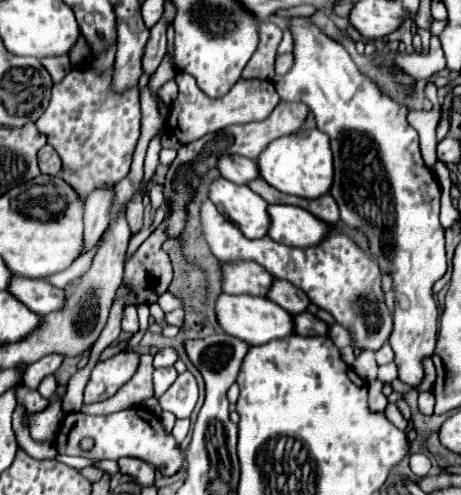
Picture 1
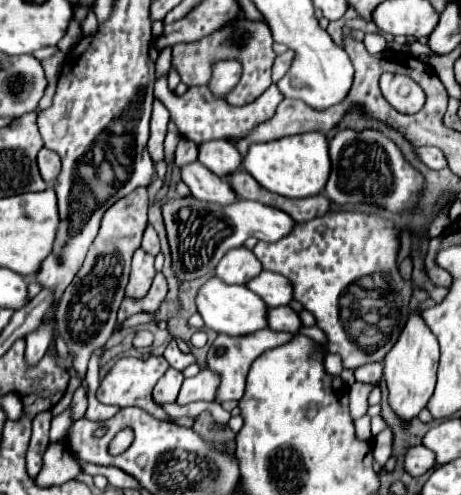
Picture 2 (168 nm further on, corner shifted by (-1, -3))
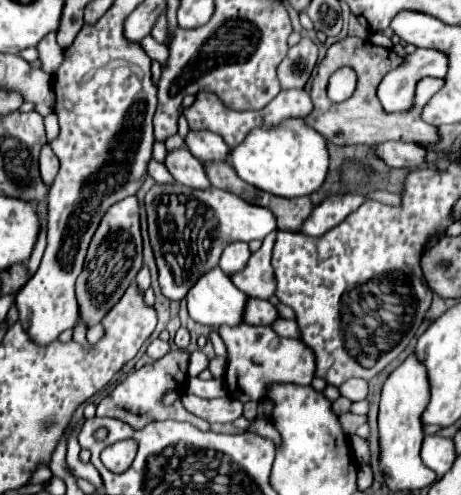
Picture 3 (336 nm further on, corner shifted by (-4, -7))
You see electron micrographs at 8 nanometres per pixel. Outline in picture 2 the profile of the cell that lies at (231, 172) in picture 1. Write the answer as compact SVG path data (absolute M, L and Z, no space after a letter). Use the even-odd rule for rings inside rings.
M209 141L199 145L199 163L203 163L207 169L211 169L219 177L227 177L233 171L241 167L241 155L237 147L229 141Z

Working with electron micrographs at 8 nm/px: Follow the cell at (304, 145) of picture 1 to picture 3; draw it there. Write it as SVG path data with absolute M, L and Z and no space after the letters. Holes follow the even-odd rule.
M288 119L276 129L254 129L242 145L230 151L230 163L236 173L250 185L278 195L278 197L304 197L318 191L328 173L326 139L314 129L306 127L302 119Z

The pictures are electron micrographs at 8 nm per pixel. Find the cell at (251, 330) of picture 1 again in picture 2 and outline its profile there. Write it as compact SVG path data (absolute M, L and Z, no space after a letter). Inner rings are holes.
M215 275L201 285L201 289L195 297L195 305L197 305L199 315L205 321L205 327L209 327L217 333L249 335L249 333L255 333L255 331L267 327L267 317L265 317L267 307L263 303L263 299L257 297L253 291L249 291L245 285L221 283L221 279L217 279Z

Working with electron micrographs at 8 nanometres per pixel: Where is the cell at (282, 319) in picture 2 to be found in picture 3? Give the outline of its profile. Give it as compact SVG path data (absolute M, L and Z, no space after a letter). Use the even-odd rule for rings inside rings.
M250 299L246 307L246 323L248 325L272 325L278 319L278 311L270 301Z

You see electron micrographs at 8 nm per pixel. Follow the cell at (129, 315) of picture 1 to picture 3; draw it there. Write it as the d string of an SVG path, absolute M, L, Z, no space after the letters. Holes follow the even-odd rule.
M154 339L154 341L148 345L148 349L146 349L146 355L152 357L152 359L160 359L160 357L164 357L166 353L168 353L168 343L164 343L162 339Z

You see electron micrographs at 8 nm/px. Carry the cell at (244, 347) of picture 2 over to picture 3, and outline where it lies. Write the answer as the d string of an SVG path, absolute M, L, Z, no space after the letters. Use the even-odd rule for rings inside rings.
M242 323L240 327L220 327L218 329L228 355L228 367L226 367L226 385L230 387L230 397L245 404L256 401L256 385L260 385L260 399L264 397L264 391L270 383L298 383L298 385L310 385L316 375L316 355L298 339L286 339L274 333L272 327L252 327L248 323Z

